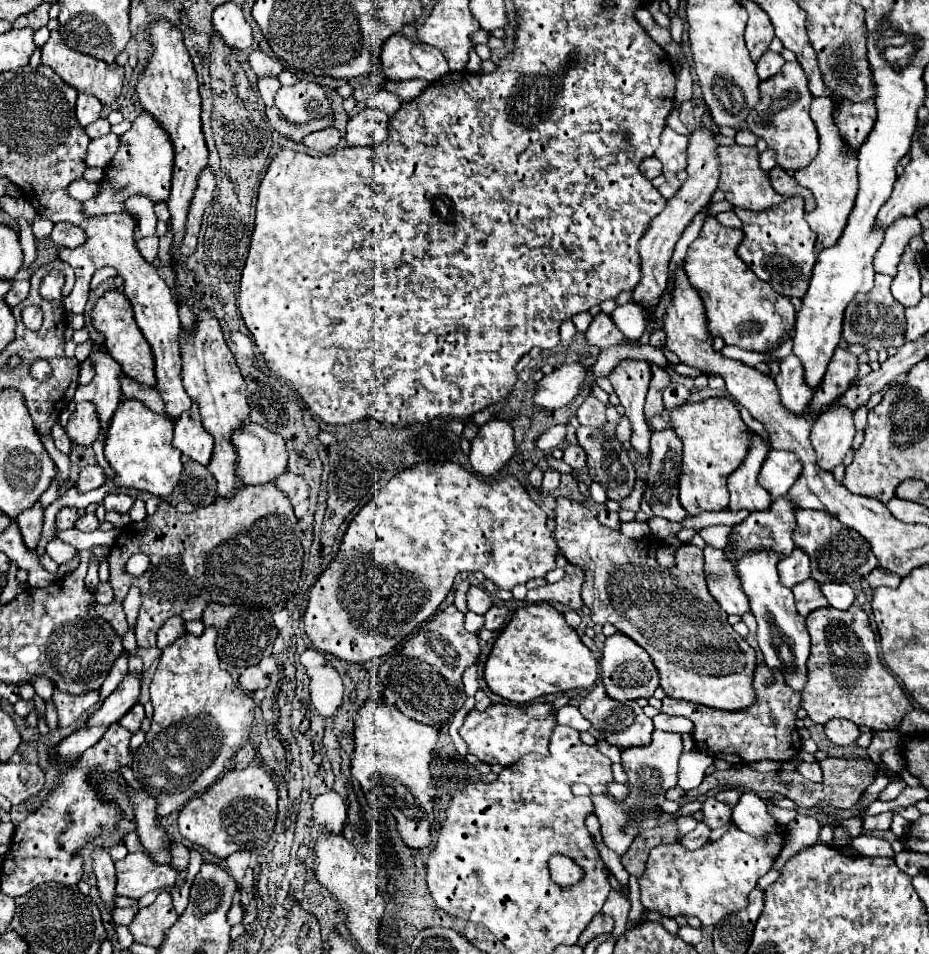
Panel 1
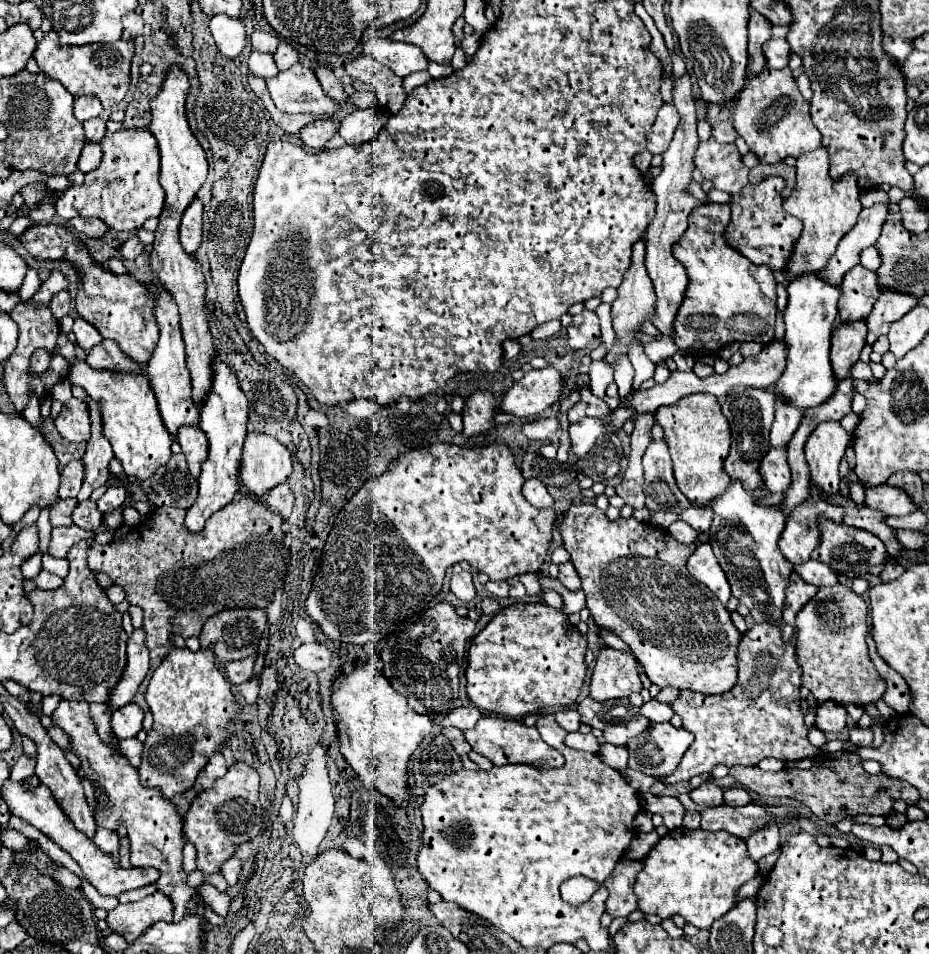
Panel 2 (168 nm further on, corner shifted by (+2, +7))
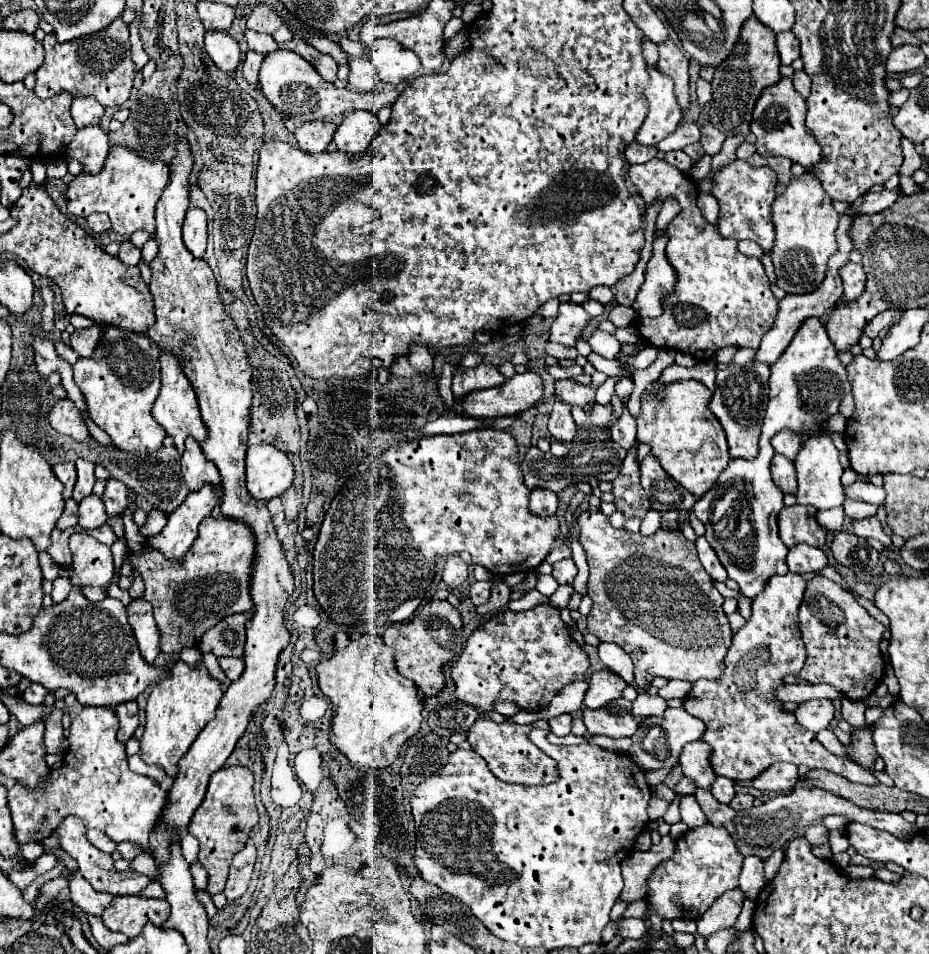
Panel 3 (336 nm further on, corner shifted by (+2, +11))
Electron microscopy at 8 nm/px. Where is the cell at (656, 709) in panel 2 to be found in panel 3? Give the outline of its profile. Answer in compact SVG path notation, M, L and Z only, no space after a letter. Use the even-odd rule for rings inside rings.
M646 691L644 693L638 693L636 701L632 701L632 713L634 715L640 715L640 717L650 717L650 715L662 715L666 709L666 701L656 695L648 695Z

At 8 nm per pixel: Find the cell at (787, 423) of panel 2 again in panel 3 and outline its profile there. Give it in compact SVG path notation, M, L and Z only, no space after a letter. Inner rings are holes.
M780 431L780 435L776 435L772 439L772 445L776 449L776 453L794 459L800 451L800 439L796 439L796 435L792 435L792 431Z

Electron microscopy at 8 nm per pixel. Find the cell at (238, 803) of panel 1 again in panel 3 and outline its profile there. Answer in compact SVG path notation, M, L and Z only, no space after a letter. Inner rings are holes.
M222 767L220 771L210 775L206 797L190 821L188 831L200 841L198 861L208 871L206 891L210 895L224 891L232 857L240 849L244 849L250 829L258 823L258 811L254 805L252 785L254 785L254 777L252 777L250 769L246 769L246 767Z

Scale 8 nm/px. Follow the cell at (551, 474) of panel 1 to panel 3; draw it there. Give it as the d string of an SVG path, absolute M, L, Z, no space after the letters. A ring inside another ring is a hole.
M556 395L556 401L554 401L552 415L548 419L548 431L552 433L552 437L556 437L562 443L572 441L574 435L576 435L576 423L570 415L570 407L558 395Z

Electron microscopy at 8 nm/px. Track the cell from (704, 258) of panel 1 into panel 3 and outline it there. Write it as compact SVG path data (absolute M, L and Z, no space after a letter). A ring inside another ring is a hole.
M654 157L642 165L630 165L628 173L632 183L638 187L640 197L646 201L646 207L648 207L648 201L656 201L656 191L668 191L668 197L674 197L680 205L680 213L668 225L668 243L666 243L666 259L674 267L678 281L676 281L674 293L662 299L664 311L660 317L636 321L636 329L640 337L648 345L654 345L658 349L674 349L674 351L692 353L694 357L700 357L704 361L712 359L718 349L728 345L758 349L762 335L772 327L776 311L778 311L778 299L770 291L770 281L764 273L760 259L738 253L736 241L722 237L716 231L716 225L710 225L702 217L700 209L696 207L696 197L698 197L696 185L688 179L680 179L680 175L684 173L672 167L670 163L666 163L664 159Z

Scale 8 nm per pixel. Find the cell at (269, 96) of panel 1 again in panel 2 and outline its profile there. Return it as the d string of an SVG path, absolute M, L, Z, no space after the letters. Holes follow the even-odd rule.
M258 51L250 53L248 69L250 69L252 75L262 77L262 79L270 79L270 77L274 77L278 73L278 67L276 67L274 59L270 55L264 55L264 53L258 53Z

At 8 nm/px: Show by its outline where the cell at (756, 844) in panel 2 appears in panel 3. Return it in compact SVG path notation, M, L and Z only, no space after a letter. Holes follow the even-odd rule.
M746 857L744 859L744 867L740 873L740 891L744 893L744 899L748 901L756 901L760 889L766 885L764 879L764 865L760 863L760 859L756 857Z

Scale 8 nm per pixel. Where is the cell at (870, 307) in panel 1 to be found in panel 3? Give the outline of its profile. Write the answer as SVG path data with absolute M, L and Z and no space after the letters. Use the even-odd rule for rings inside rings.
M846 263L840 267L840 279L844 287L844 299L852 301L856 299L866 285L866 275L860 263Z

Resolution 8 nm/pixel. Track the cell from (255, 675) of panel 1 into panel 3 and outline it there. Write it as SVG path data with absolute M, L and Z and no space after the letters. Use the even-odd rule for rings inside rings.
M220 657L218 659L218 665L220 665L220 669L224 671L224 675L230 681L238 679L242 675L242 671L244 671L244 661L238 659L238 657Z

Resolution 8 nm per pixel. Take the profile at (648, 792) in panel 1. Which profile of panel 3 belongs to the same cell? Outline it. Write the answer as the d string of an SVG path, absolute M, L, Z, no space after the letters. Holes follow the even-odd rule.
M682 707L680 709L666 709L664 717L648 717L640 721L640 727L636 731L636 735L632 735L632 747L628 751L628 755L634 759L634 763L638 767L656 771L656 769L664 769L664 767L674 767L674 763L678 763L678 755L682 751L682 747L690 741L696 741L704 735L706 727L704 723L694 717L688 715Z

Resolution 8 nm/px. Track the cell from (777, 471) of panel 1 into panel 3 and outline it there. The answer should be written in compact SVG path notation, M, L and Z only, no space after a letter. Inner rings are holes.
M774 455L772 459L772 479L780 487L782 493L796 493L796 471L792 467L790 459L784 459L784 455Z

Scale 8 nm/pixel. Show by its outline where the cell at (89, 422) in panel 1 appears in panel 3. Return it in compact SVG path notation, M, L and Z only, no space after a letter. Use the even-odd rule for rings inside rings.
M60 399L48 413L48 421L52 425L52 429L56 429L62 435L68 435L76 441L84 441L88 439L88 429L82 421L82 415L78 413L78 409L74 407L74 403L70 399Z

